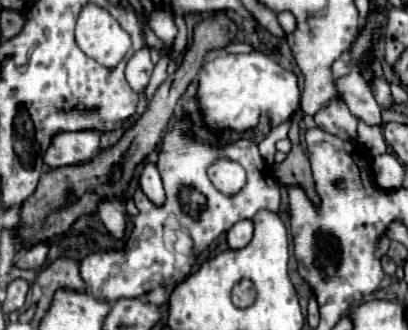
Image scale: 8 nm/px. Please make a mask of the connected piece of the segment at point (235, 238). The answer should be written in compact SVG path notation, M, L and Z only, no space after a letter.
M238 221L230 231L228 231L228 245L230 249L242 249L250 243L254 235L254 223L252 221Z

